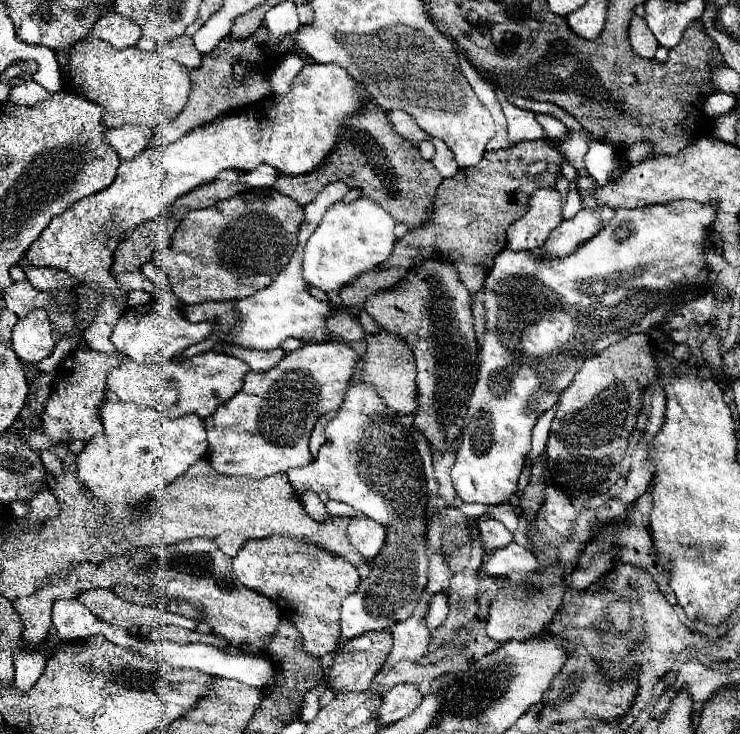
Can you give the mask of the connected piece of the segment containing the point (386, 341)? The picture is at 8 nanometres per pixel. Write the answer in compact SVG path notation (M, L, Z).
M366 311L358 313L362 329L366 331L366 353L362 357L362 379L374 387L378 397L384 399L384 403L396 411L398 415L414 415L418 409L416 403L416 365L410 347L392 333L386 333L378 329L378 325L368 317Z

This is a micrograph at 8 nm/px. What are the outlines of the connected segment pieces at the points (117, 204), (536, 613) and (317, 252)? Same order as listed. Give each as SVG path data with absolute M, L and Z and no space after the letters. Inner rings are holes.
M306 63L300 71L298 79L294 81L290 93L284 97L268 97L260 103L254 103L250 107L244 107L242 113L230 115L218 123L196 127L194 131L188 131L180 141L166 145L166 147L154 147L140 151L132 161L122 161L116 173L116 179L110 187L88 195L86 199L80 199L74 207L64 211L62 215L54 217L50 225L42 231L42 235L32 243L25 257L19 265L36 267L56 267L60 271L66 271L70 277L74 277L78 283L84 283L88 287L102 287L106 295L110 295L110 301L116 301L122 307L122 315L129 308L127 295L120 289L116 279L110 275L112 257L116 251L116 245L124 239L128 231L132 231L136 225L156 219L164 213L168 205L172 205L180 195L210 183L218 177L218 173L232 169L238 173L252 171L260 163L270 163L276 167L278 173L286 175L304 175L314 171L328 153L336 147L340 139L340 127L342 121L354 113L360 111L362 99L372 101L372 95L358 87L358 83L348 75L344 67L338 67L336 63Z
M554 585L552 589L546 589L540 595L530 599L516 599L516 593L512 589L504 589L504 593L490 607L486 635L498 643L506 643L512 639L526 641L526 639L538 637L552 623L554 615L562 609L562 597L564 597L564 585Z
M360 197L352 203L338 201L322 217L316 231L310 235L304 247L302 277L310 287L324 293L338 293L344 285L352 283L362 273L386 263L392 255L396 235L394 219L378 203L368 197Z

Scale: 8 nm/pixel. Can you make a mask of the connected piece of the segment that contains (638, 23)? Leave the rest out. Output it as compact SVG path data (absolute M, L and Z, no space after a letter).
M638 15L632 17L632 23L630 23L630 47L634 53L638 53L642 59L654 59L654 53L658 49L658 41L654 39L652 31L648 29L646 21Z

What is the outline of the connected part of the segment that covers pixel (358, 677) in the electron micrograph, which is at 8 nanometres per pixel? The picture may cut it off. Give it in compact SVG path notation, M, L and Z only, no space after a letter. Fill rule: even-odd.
M388 629L378 633L366 633L354 639L348 639L338 653L334 653L334 663L324 669L324 683L334 693L348 693L348 691L364 691L370 687L374 675L384 665L388 653L392 649L392 635Z

